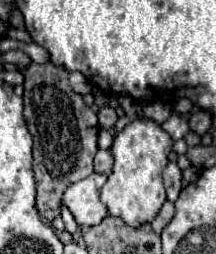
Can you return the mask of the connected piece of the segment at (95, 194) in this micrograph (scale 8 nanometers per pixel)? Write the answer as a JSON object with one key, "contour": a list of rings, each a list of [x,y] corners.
{"contour":[[[93,172],[85,180],[79,180],[65,190],[65,196],[63,196],[65,206],[71,210],[79,226],[83,228],[95,226],[107,216],[107,208],[99,200],[99,192],[105,182],[107,182],[105,174]]]}

